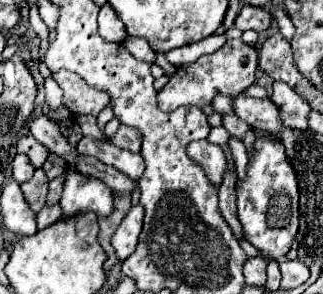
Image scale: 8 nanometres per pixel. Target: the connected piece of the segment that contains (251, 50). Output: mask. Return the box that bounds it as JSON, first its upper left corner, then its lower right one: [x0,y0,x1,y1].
[157,39,257,111]

